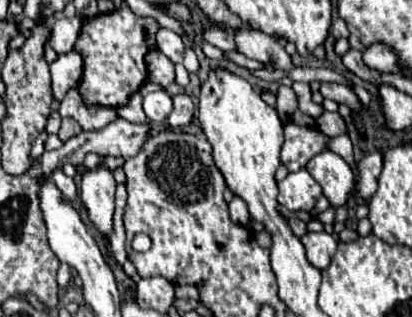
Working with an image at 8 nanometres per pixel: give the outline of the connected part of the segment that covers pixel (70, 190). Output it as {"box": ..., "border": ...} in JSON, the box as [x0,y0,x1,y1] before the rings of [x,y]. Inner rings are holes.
{"box":[51,170,77,206],"border":[[[55,170],[51,174],[51,180],[55,182],[55,186],[63,192],[63,196],[67,196],[67,200],[71,200],[71,204],[77,206],[77,186],[73,182],[73,178],[65,176],[61,170]]]}

